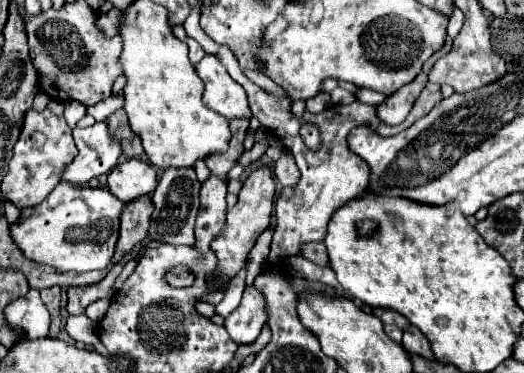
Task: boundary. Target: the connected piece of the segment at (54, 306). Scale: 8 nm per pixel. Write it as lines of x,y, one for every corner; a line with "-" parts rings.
50,287
40,291
42,301
46,303
50,315
52,315
52,325
50,325
50,335
56,337
60,333
60,287

